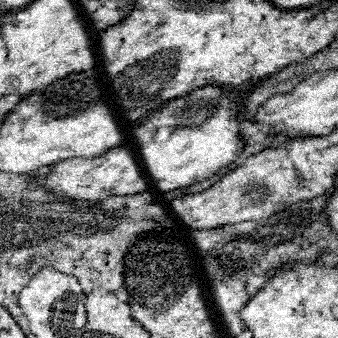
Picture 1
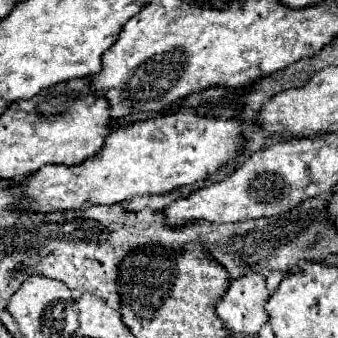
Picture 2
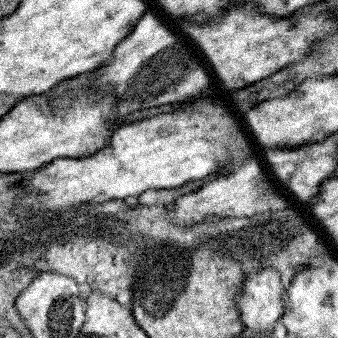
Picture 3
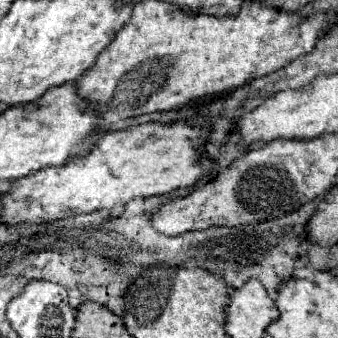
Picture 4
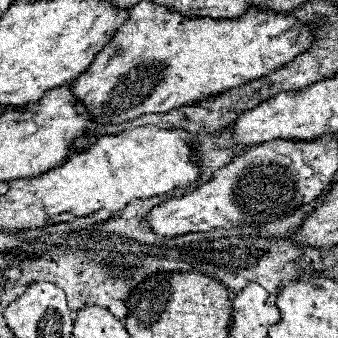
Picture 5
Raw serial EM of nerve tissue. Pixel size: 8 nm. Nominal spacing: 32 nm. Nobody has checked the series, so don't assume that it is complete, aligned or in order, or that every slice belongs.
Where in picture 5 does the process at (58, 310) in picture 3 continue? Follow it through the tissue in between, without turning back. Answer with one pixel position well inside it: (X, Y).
(41, 320)

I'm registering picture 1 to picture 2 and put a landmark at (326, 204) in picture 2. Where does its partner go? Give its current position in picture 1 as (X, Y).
(318, 207)

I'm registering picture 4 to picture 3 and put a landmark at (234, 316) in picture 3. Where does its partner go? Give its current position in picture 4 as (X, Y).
(217, 325)

